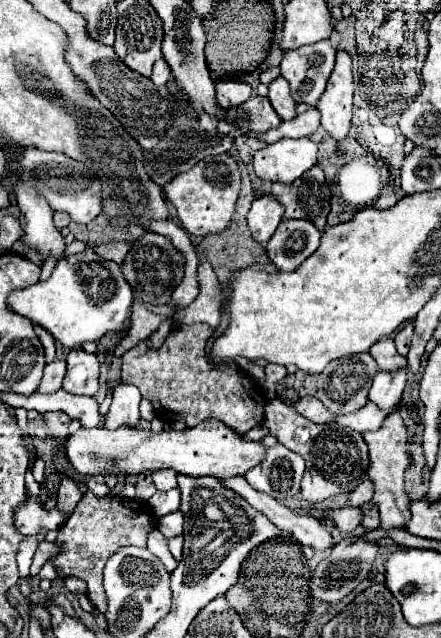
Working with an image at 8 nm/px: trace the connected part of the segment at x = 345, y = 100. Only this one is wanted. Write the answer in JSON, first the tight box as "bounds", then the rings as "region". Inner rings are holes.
{"bounds":[315,49,353,139],"region":[[[337,49],[337,59],[333,73],[327,81],[327,89],[315,107],[321,111],[323,129],[333,139],[343,139],[351,125],[351,107],[353,107],[351,55],[347,51]]]}

